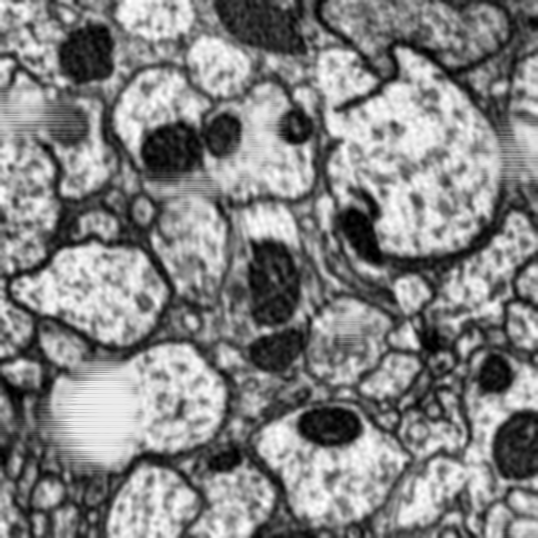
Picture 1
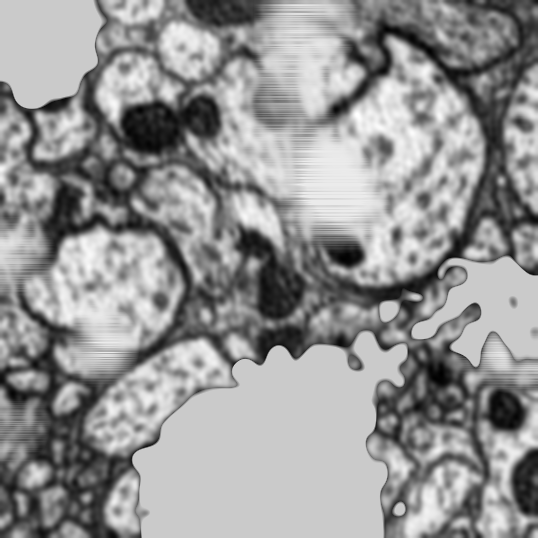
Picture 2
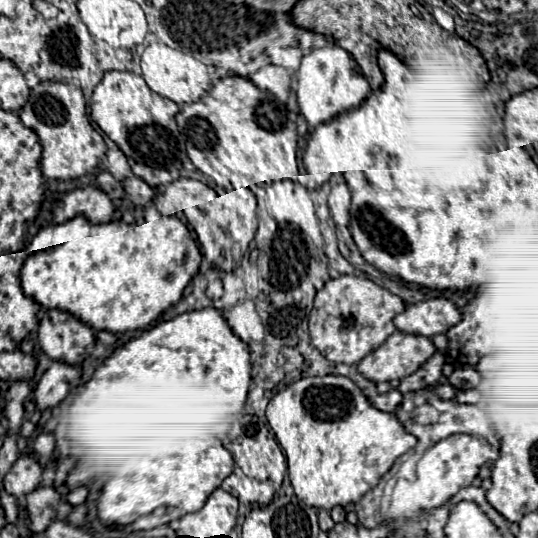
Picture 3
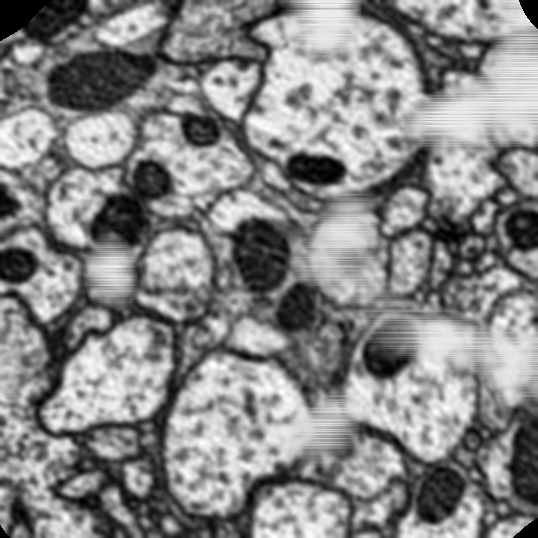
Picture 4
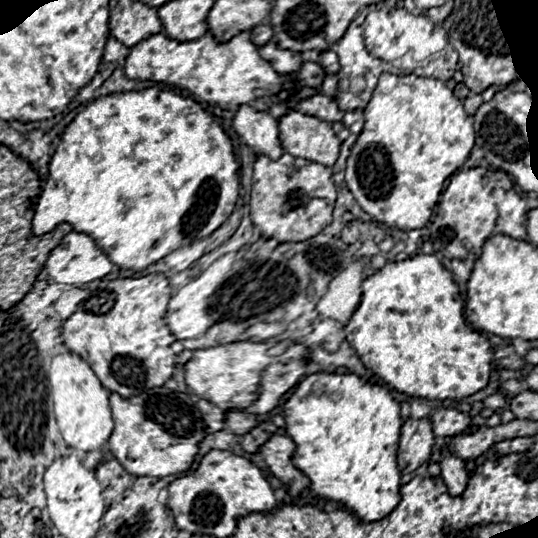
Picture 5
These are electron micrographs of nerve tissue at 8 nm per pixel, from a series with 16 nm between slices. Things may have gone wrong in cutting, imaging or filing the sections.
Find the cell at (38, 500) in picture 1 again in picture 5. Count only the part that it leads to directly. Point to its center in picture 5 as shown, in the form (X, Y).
(529, 404)

